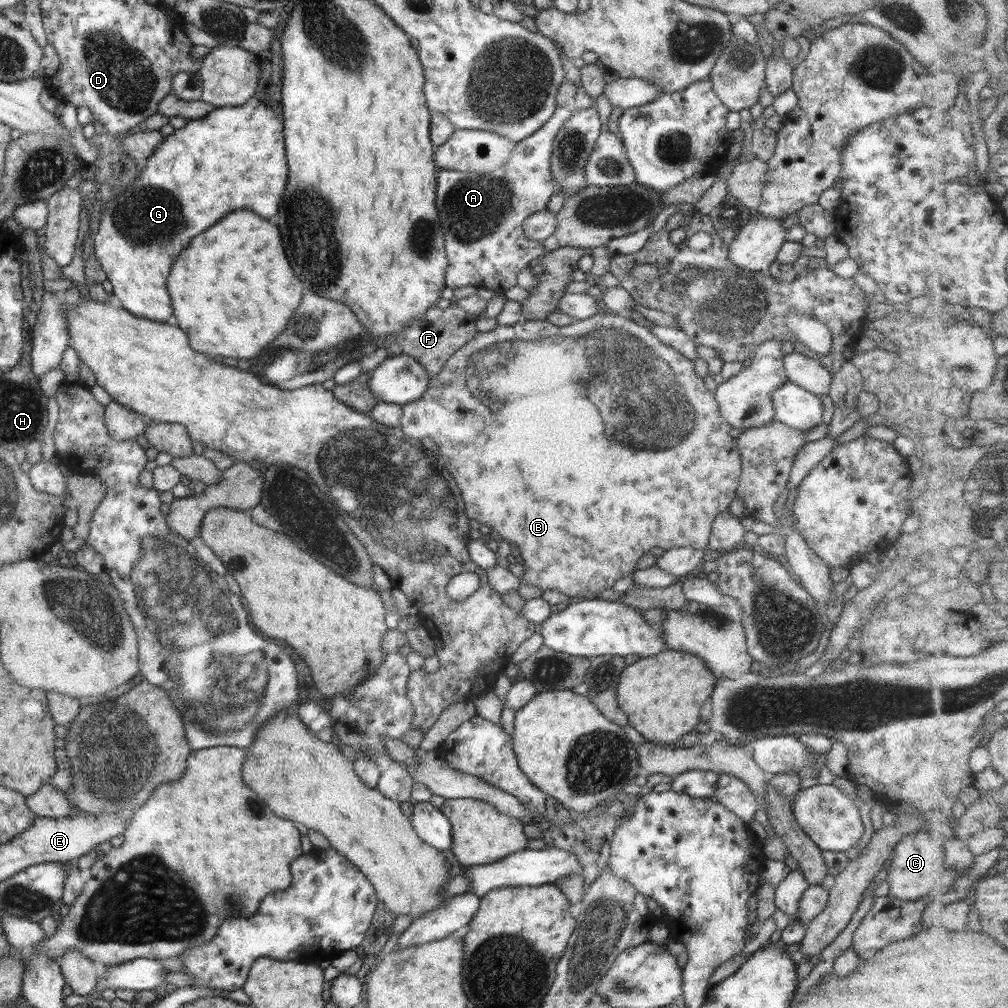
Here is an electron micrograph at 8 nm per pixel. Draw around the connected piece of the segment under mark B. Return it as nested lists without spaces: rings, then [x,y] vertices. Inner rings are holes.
[[[596,314],[583,321],[573,320],[568,326],[553,326],[551,322],[546,322],[545,320],[522,320],[512,326],[497,325],[490,332],[478,332],[472,340],[469,340],[463,347],[459,347],[451,355],[452,356],[444,363],[442,370],[427,382],[425,392],[423,392],[417,400],[401,405],[399,428],[401,432],[414,440],[419,441],[422,438],[429,438],[437,445],[439,454],[441,454],[440,459],[445,464],[447,472],[455,478],[455,482],[457,482],[457,486],[459,486],[459,490],[461,490],[461,498],[463,498],[463,502],[465,502],[465,514],[467,514],[467,518],[476,520],[480,525],[485,524],[485,526],[489,526],[491,529],[495,530],[503,540],[517,546],[520,551],[520,556],[523,559],[524,570],[524,574],[518,578],[518,584],[537,586],[537,588],[540,588],[542,591],[556,590],[557,592],[561,592],[561,594],[565,594],[567,597],[581,597],[588,592],[596,594],[608,588],[610,589],[617,579],[629,575],[631,576],[635,570],[637,559],[641,558],[649,548],[659,547],[666,551],[686,546],[695,547],[695,549],[703,549],[708,545],[708,536],[709,533],[711,533],[711,525],[713,524],[714,517],[720,512],[725,511],[727,505],[736,497],[735,490],[741,472],[740,455],[736,440],[727,433],[731,430],[731,427],[719,417],[719,407],[717,407],[717,401],[715,401],[715,397],[713,397],[713,392],[707,390],[703,380],[695,375],[694,364],[676,350],[659,343],[648,332],[648,328],[638,326],[629,318],[619,317],[614,314]]]

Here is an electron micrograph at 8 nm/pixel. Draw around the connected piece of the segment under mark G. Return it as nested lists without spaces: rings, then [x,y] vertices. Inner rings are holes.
[[[255,97],[249,98],[242,106],[214,109],[203,118],[189,120],[182,128],[163,137],[153,148],[153,154],[141,162],[139,176],[128,188],[115,194],[112,202],[105,202],[93,237],[93,253],[122,310],[147,321],[165,323],[171,316],[171,299],[165,290],[167,270],[193,236],[239,208],[251,210],[259,214],[259,218],[271,218],[277,214],[287,182],[287,160],[281,130],[282,118],[275,115],[265,101],[260,102]]]

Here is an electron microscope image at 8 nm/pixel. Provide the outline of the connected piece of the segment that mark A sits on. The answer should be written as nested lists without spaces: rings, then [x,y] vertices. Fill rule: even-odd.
[[[570,104],[556,108],[541,128],[513,145],[505,163],[494,172],[480,177],[457,170],[436,173],[434,205],[447,257],[444,286],[451,290],[461,286],[489,288],[503,294],[516,285],[517,273],[525,269],[531,259],[541,259],[545,254],[541,242],[523,235],[521,222],[533,212],[546,209],[549,196],[557,190],[550,172],[551,142],[571,112],[575,110]]]

